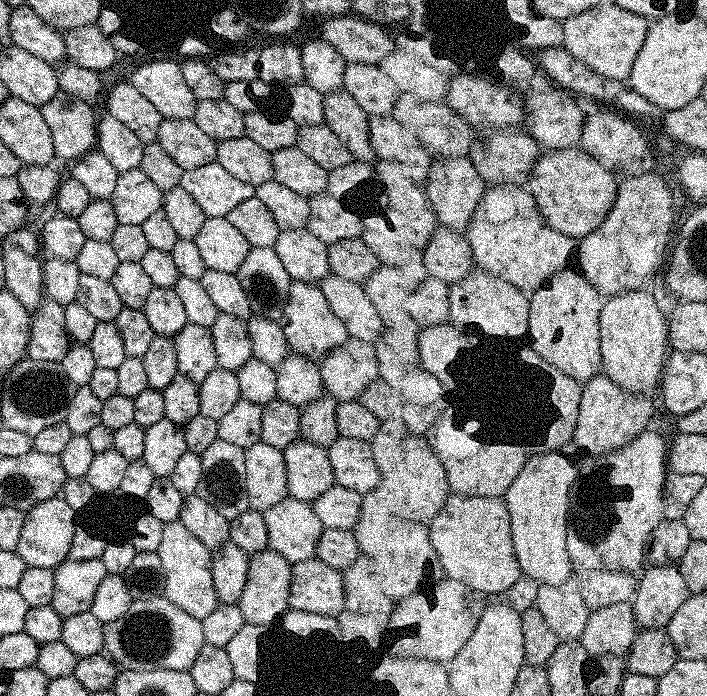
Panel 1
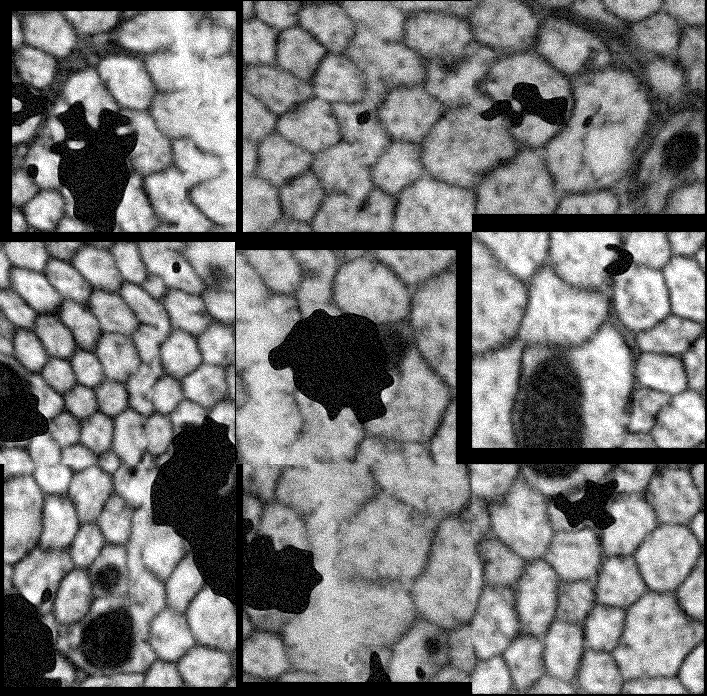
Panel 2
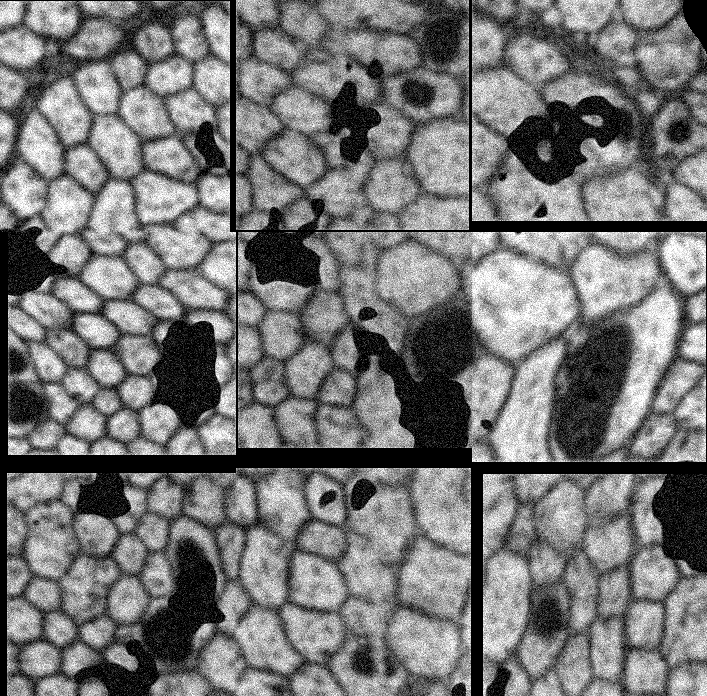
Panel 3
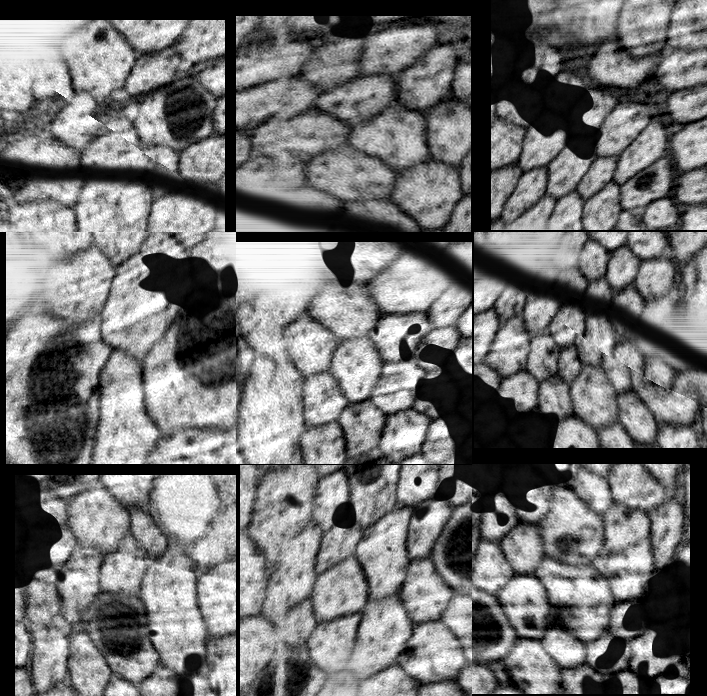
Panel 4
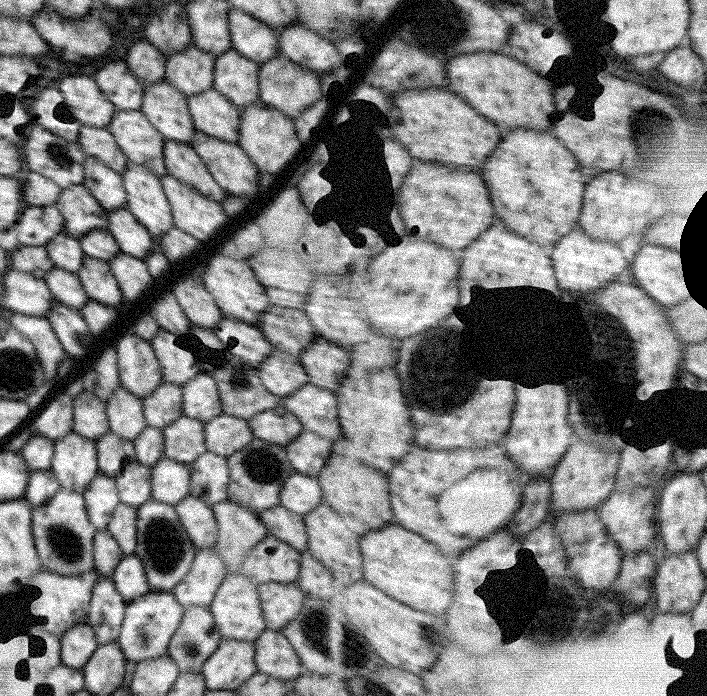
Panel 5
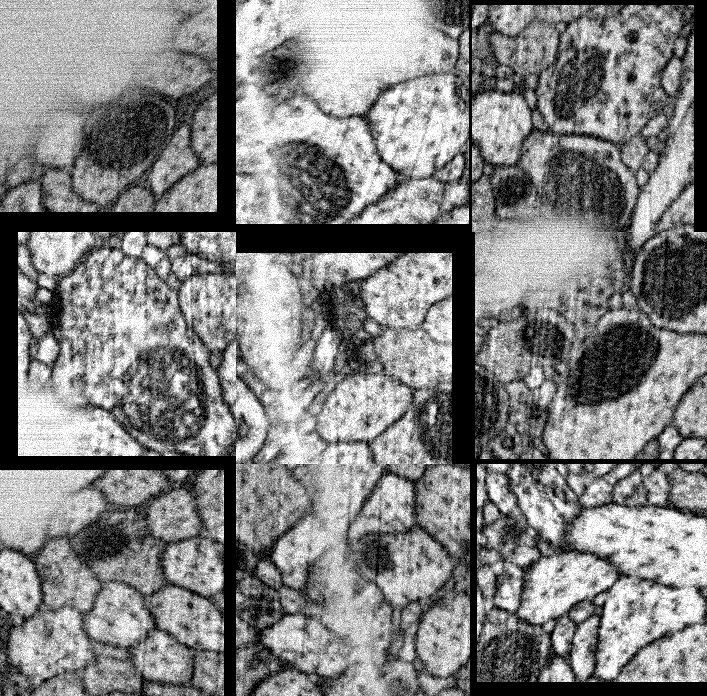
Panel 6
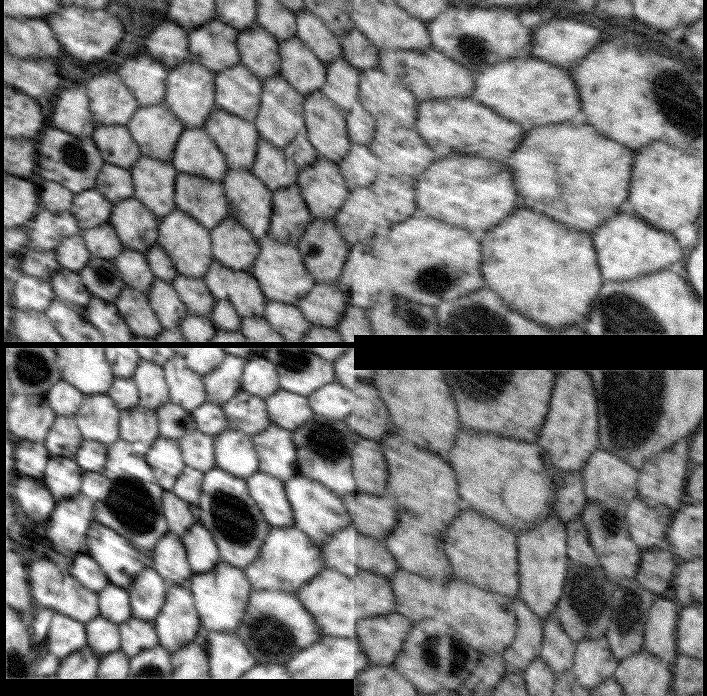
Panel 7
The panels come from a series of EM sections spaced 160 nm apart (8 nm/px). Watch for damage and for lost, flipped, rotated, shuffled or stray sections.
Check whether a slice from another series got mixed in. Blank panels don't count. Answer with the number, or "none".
6

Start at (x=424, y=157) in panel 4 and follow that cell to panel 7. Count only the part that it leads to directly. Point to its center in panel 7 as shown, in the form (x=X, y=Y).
(x=300, y=67)

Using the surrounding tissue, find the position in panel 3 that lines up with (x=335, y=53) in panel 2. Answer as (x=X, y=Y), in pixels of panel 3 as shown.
(x=299, y=88)

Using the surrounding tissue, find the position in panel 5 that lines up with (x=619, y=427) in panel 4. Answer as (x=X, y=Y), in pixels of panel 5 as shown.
(x=31, y=441)

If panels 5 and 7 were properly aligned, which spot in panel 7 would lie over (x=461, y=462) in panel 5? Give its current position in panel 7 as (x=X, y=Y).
(x=507, y=459)

